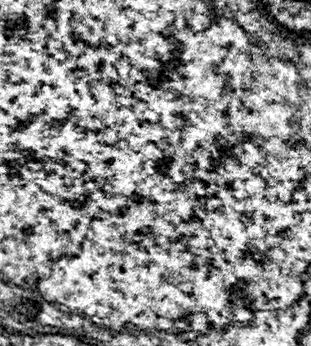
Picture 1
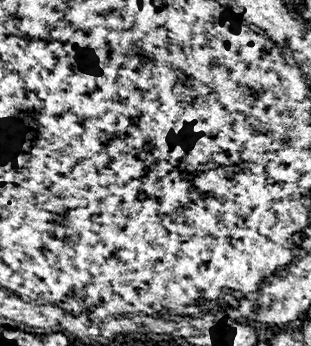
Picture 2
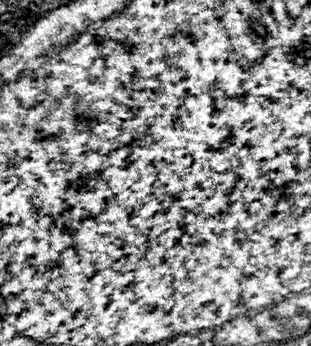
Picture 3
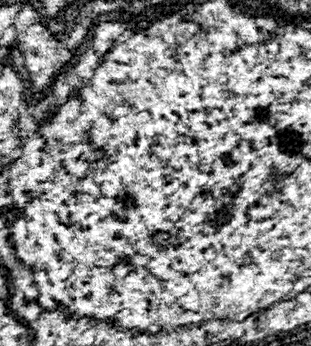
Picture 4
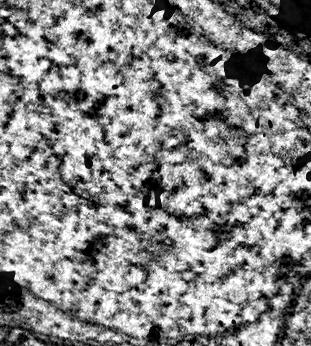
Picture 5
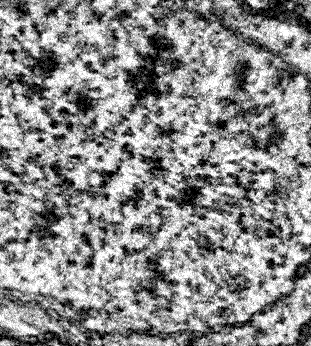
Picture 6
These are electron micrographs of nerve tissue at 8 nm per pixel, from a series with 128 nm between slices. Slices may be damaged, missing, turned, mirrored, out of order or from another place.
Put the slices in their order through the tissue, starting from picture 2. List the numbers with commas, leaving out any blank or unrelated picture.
2, 6, 1, 3, 5, 4

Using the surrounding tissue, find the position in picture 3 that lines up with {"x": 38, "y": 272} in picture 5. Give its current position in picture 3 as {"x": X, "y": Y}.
{"x": 251, "y": 285}

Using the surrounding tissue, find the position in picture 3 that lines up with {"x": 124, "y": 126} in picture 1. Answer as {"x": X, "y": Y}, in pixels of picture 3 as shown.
{"x": 181, "y": 141}

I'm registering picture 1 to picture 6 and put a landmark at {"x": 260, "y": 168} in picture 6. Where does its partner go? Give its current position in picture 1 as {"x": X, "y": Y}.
{"x": 272, "y": 172}

